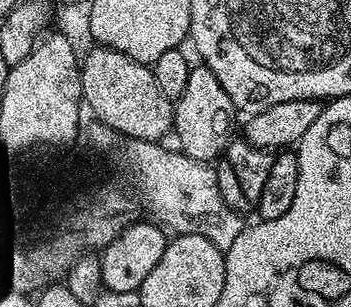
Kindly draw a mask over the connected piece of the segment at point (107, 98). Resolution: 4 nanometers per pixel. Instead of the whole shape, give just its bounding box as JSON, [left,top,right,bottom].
[79,48,175,142]

